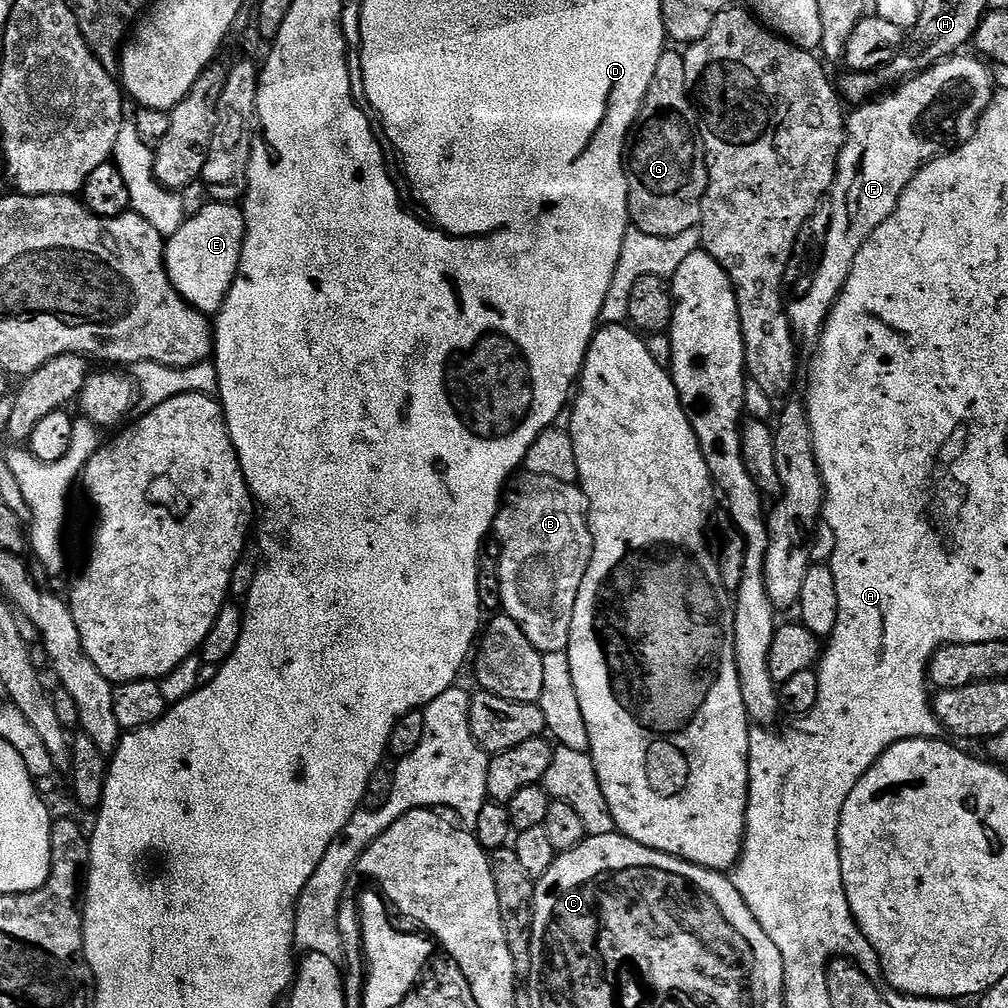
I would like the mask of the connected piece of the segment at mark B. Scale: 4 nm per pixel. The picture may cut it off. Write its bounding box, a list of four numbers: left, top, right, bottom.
[494,472,592,652]

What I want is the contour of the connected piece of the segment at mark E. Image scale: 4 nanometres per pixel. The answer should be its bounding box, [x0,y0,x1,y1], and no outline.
[164,202,244,314]

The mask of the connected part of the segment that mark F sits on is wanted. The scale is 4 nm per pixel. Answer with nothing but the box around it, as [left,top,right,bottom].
[786,54,998,342]

